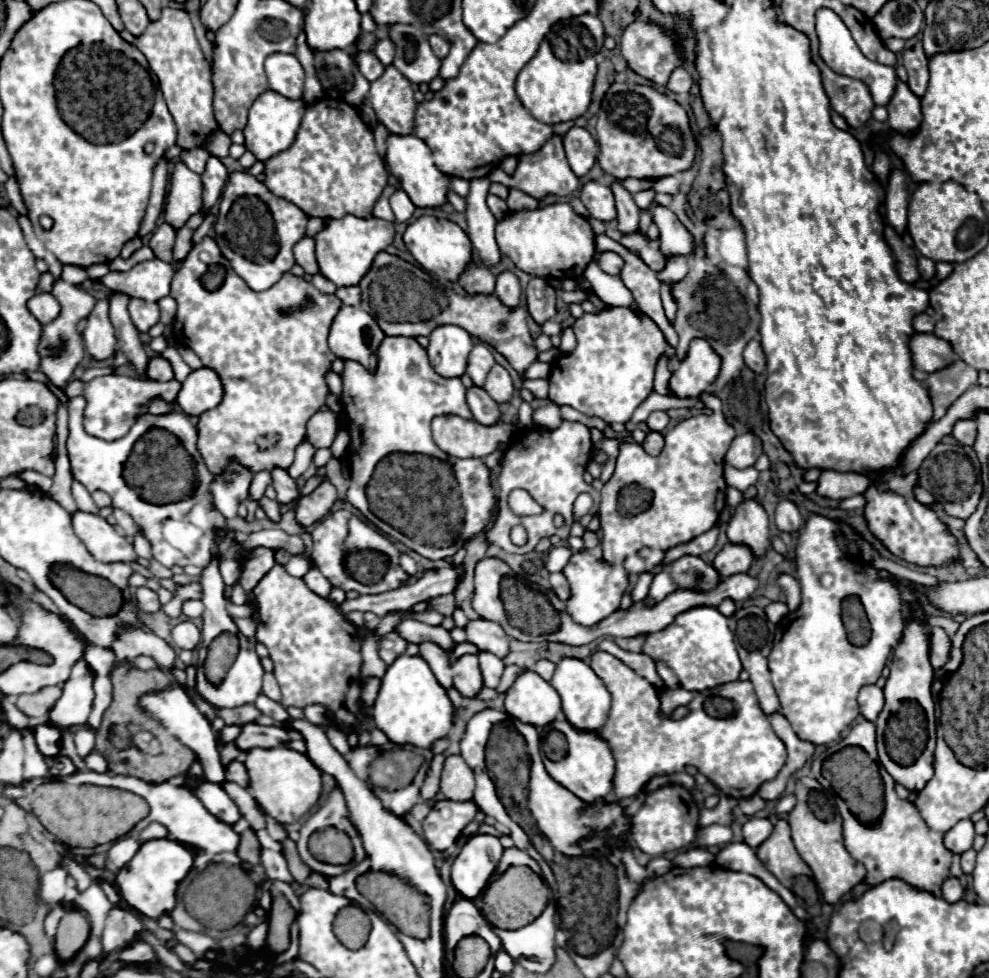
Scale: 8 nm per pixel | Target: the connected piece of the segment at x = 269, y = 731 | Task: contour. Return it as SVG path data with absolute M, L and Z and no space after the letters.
M244 724L240 736L236 738L236 746L240 750L252 748L280 748L290 742L290 734L284 726L258 726L258 724Z

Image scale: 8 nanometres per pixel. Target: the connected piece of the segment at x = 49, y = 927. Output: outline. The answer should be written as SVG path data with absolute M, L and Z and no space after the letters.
M54 904L46 916L46 936L54 942L54 936L56 936L56 928L58 928L58 922L62 918L62 914L66 912L66 906L64 904Z

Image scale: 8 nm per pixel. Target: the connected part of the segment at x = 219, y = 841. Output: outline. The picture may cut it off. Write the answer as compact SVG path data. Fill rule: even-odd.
M74 772L72 776L60 778L64 782L70 784L94 784L94 786L110 786L110 788L122 788L122 790L130 790L138 796L142 796L150 810L152 810L152 822L160 822L168 828L168 838L172 840L180 840L182 844L190 844L202 852L208 854L220 854L220 852L236 852L240 846L240 834L234 832L234 828L230 824L224 824L222 820L218 820L216 816L212 816L204 804L194 796L194 792L186 786L174 786L172 782L164 782L164 784L148 784L142 782L138 778L130 778L130 776L118 776L112 772Z

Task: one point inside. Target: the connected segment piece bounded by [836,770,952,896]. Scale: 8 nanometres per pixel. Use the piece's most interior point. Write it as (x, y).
(899, 845)

